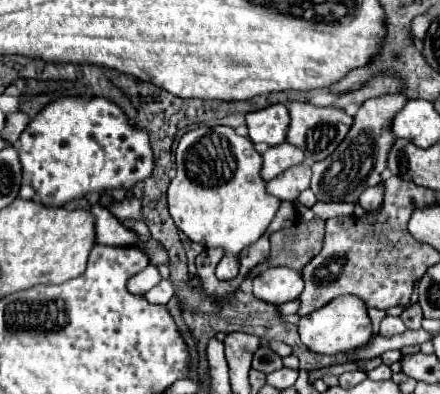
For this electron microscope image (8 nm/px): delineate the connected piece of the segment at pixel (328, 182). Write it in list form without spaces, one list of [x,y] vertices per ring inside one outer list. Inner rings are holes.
[[[382,95],[376,99],[368,99],[360,105],[354,125],[350,127],[350,133],[338,145],[338,149],[326,157],[324,161],[318,161],[312,165],[312,185],[310,189],[318,197],[318,201],[332,201],[332,203],[352,203],[358,201],[358,195],[374,187],[382,181],[382,171],[386,169],[386,157],[392,147],[394,135],[390,133],[390,119],[402,105],[406,103],[406,97],[398,95]]]

